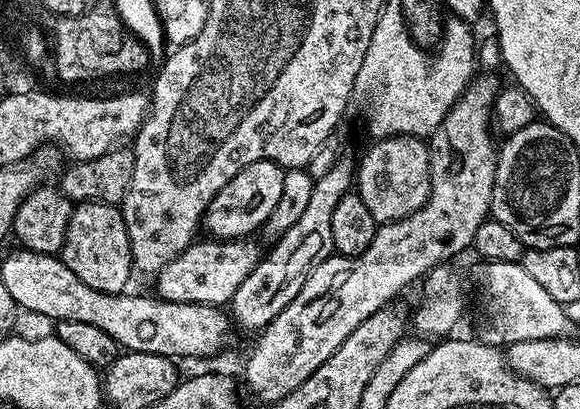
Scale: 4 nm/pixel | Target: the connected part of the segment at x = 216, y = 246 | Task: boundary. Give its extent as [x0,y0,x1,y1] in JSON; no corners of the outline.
[155,240,259,307]

